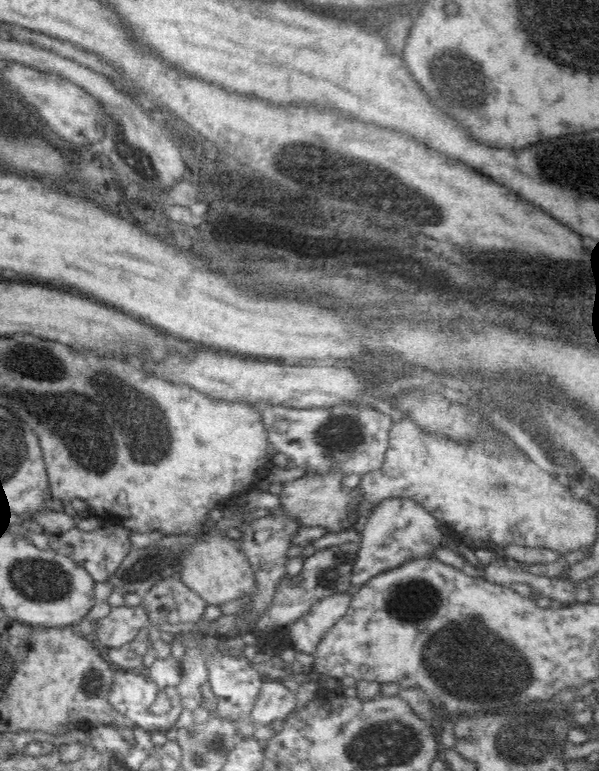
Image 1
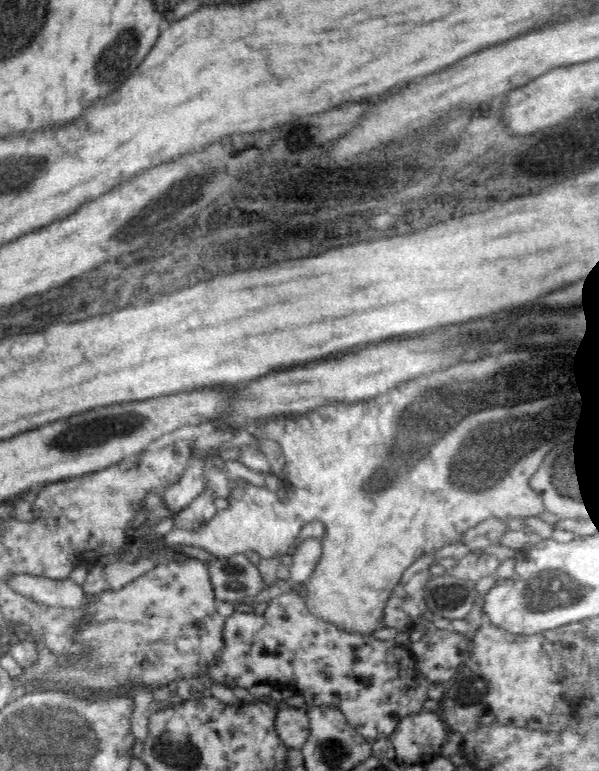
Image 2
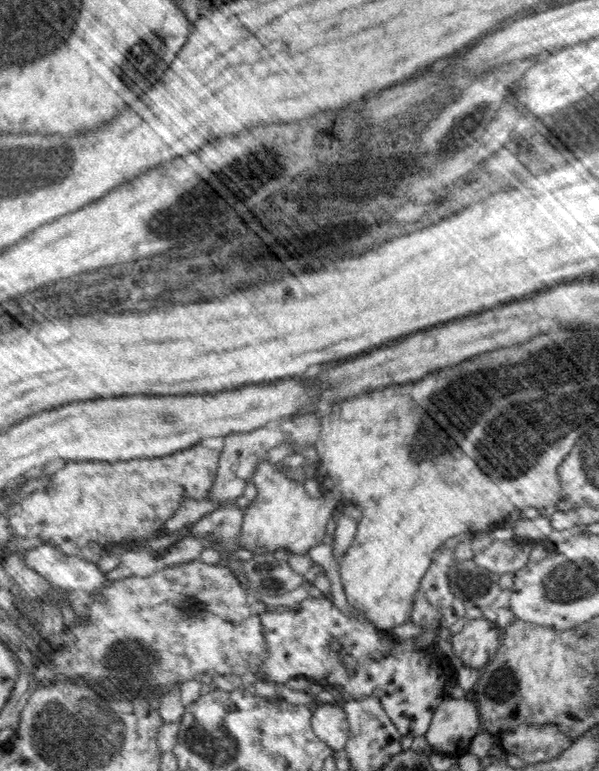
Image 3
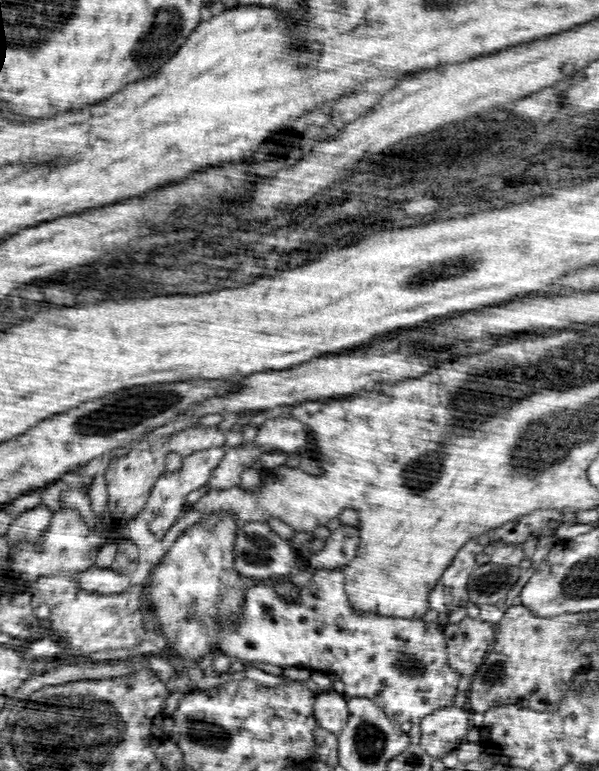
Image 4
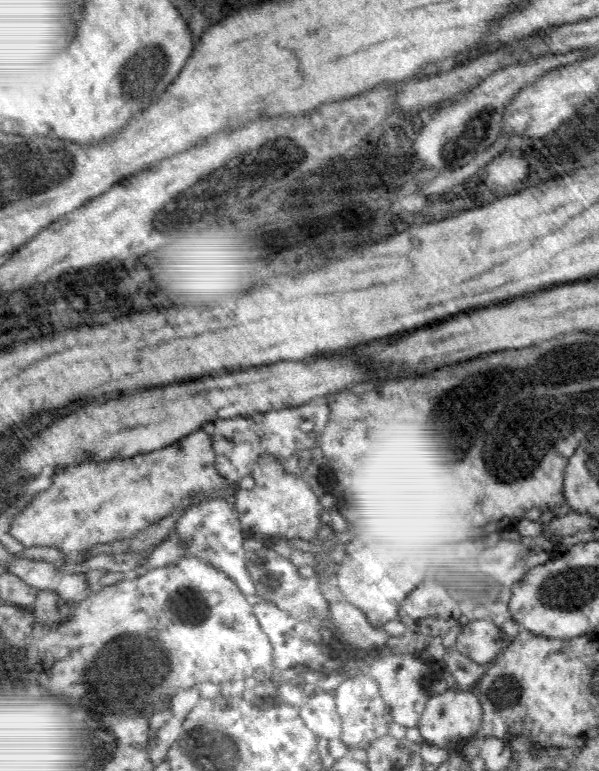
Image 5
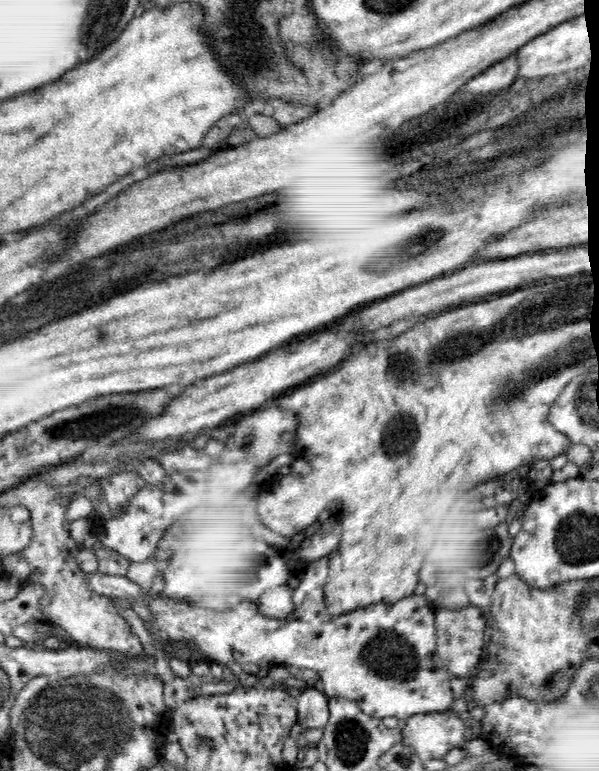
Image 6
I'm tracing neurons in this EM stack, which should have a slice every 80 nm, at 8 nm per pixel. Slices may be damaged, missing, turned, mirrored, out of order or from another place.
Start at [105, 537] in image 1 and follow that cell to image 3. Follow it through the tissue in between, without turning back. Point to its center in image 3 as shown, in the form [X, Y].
[506, 557]

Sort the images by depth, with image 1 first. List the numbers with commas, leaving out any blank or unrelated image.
1, 5, 3, 2, 4, 6

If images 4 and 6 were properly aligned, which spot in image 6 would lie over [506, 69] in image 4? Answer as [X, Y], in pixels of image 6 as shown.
[450, 59]

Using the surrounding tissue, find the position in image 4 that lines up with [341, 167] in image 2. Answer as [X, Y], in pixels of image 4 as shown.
[371, 153]

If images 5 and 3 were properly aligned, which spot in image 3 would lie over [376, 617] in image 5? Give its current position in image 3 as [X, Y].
[379, 622]

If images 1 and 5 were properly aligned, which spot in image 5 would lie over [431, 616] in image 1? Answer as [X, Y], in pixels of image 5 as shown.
[172, 623]

